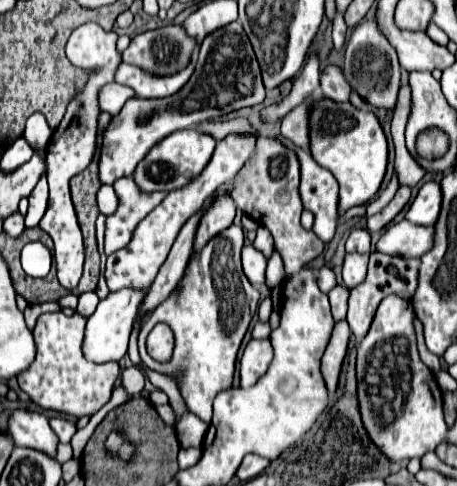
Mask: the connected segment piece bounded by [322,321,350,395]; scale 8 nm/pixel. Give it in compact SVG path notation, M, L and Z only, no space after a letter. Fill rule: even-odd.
M346 321L336 323L336 327L332 331L332 339L322 357L322 375L324 375L330 395L336 395L336 391L338 391L338 381L340 381L342 363L344 363L344 357L348 351L348 341L350 341L348 323Z

